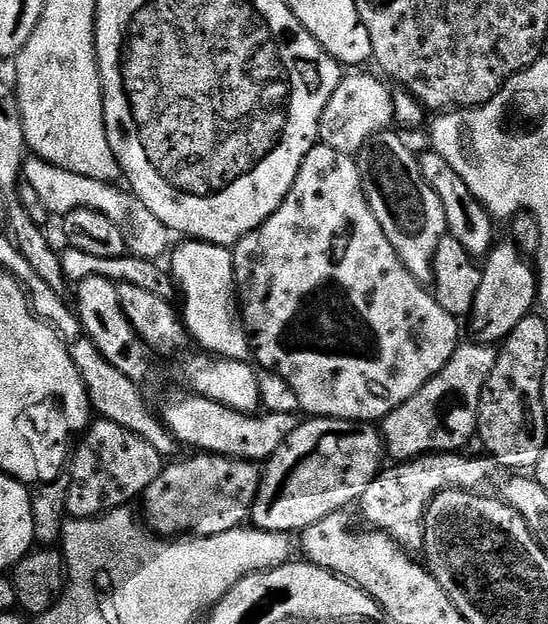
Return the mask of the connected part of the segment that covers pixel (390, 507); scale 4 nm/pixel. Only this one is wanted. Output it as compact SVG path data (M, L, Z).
M433 452L419 458L412 458L408 462L396 462L392 467L381 469L376 479L364 489L358 499L360 514L365 518L367 525L373 530L381 530L384 534L390 535L394 541L409 551L416 552L424 545L424 514L428 505L432 502L433 496L439 490L475 490L481 489L480 482L484 482L492 474L493 463L487 457L467 458L464 452Z

